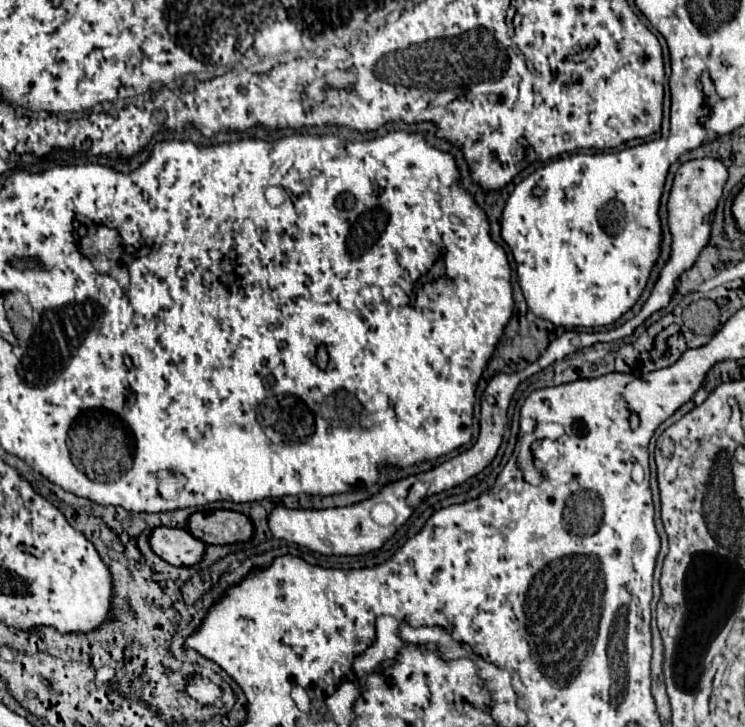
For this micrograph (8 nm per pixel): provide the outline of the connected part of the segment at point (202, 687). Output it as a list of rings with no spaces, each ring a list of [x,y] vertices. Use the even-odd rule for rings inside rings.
[[[193,673],[187,679],[185,693],[197,705],[209,705],[209,707],[211,705],[215,705],[215,707],[223,705],[223,689],[221,689],[221,685],[211,681],[209,677],[205,677],[201,673]]]

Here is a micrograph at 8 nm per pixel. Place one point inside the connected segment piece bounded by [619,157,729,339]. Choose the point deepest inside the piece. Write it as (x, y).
(698, 186)

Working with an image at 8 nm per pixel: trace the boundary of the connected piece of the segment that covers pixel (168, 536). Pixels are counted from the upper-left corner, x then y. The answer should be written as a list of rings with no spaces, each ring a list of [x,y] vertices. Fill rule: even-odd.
[[[157,527],[151,535],[153,551],[175,567],[193,567],[203,559],[203,541],[195,539],[187,529]]]

